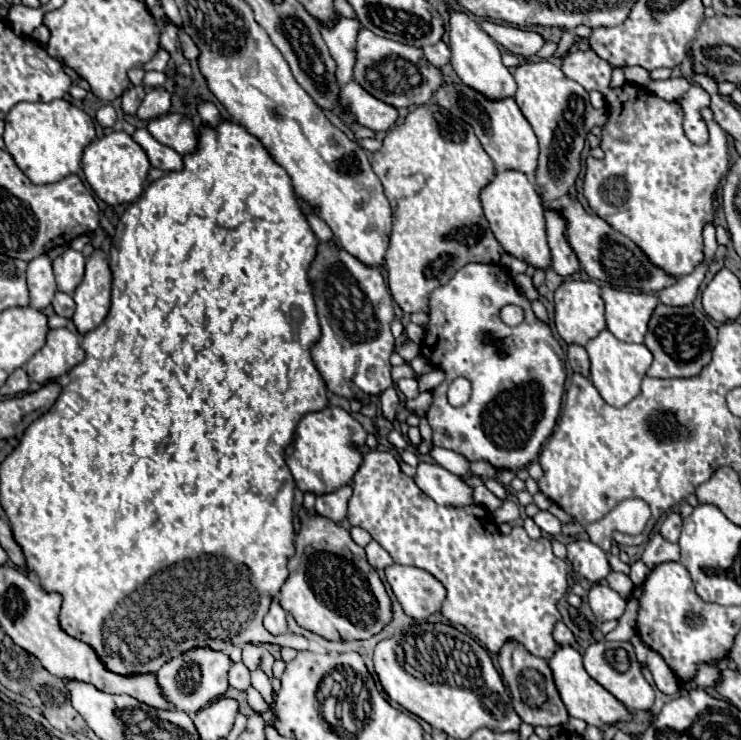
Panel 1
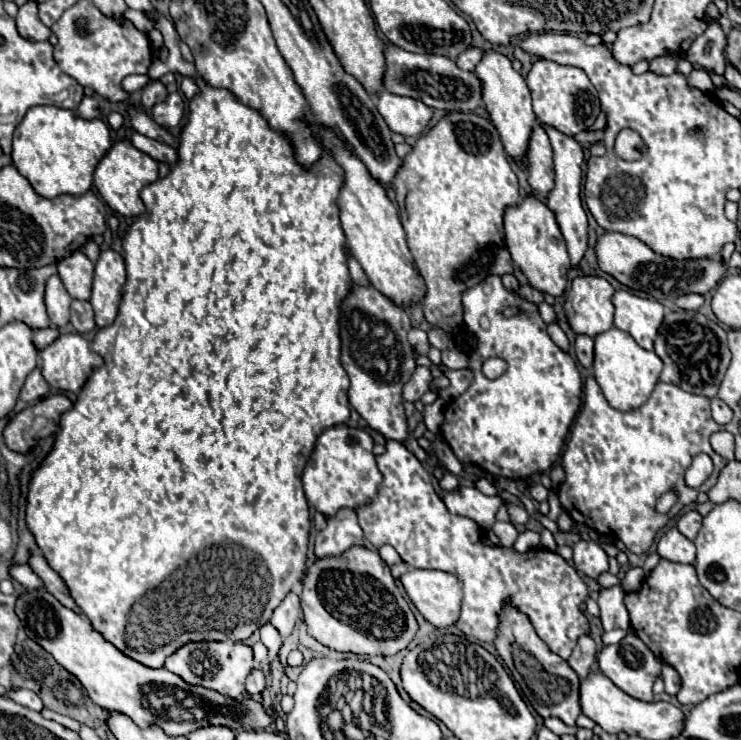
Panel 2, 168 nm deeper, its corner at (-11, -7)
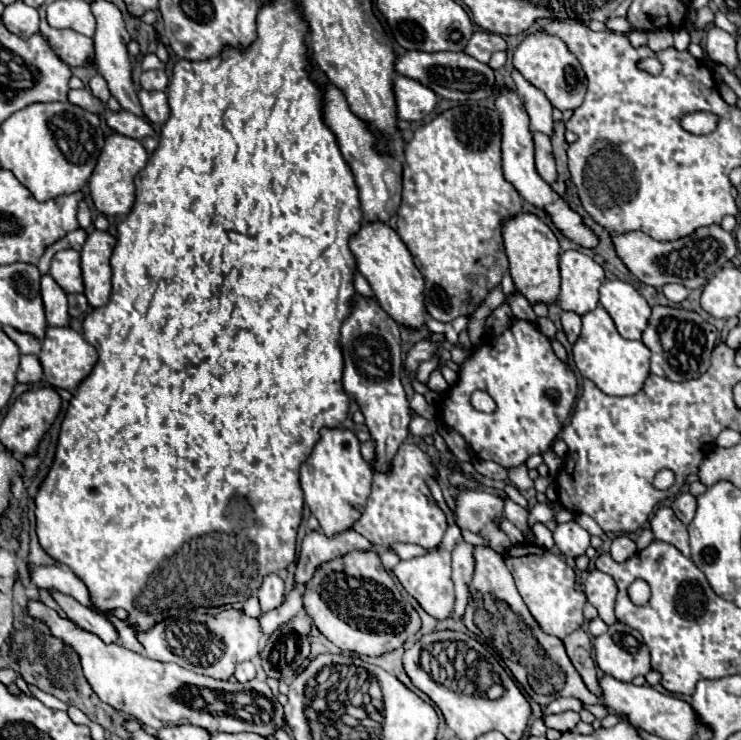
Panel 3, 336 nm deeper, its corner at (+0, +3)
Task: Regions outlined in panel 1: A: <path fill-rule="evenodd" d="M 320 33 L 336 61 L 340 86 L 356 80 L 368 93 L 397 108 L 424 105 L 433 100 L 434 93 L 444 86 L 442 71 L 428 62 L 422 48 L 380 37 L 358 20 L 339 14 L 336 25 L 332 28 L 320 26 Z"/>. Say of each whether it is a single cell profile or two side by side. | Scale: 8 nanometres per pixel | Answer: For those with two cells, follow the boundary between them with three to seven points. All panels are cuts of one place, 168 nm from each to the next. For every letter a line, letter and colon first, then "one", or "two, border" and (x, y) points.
A: two, border (360, 24), (354, 45), (355, 63), (352, 69), (353, 79)

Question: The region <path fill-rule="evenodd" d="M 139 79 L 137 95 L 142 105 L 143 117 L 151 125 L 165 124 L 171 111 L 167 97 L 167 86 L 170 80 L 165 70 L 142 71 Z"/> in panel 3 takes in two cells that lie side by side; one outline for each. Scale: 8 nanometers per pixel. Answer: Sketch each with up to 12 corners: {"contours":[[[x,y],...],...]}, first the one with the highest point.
{"contours":[[[164,69],[142,71],[139,88],[167,91],[170,81]],[[138,88],[143,117],[163,125],[170,117],[167,91]]]}

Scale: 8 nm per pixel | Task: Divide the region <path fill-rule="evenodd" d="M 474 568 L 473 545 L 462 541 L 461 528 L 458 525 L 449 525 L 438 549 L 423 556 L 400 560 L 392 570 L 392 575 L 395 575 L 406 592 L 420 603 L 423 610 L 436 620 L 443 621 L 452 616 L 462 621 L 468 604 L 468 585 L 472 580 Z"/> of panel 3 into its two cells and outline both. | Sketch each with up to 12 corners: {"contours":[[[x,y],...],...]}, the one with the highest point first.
{"contours":[[[449,525],[438,549],[392,570],[436,620],[453,615],[451,551],[461,528]],[[473,545],[451,551],[456,600],[452,617],[462,621],[474,568]]]}

